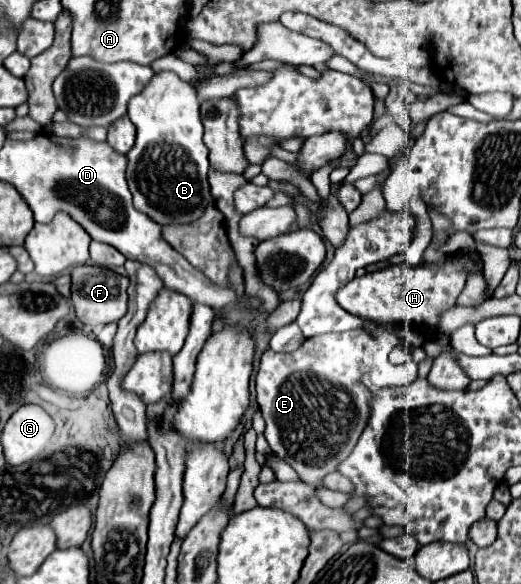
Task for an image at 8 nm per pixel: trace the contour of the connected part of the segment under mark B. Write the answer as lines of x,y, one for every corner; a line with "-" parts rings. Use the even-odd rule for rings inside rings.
157,73
149,87
129,101
127,115
137,127
137,141
127,153
127,183
137,211
159,225
195,223
205,209
213,205
199,107
193,85
181,81
175,73

